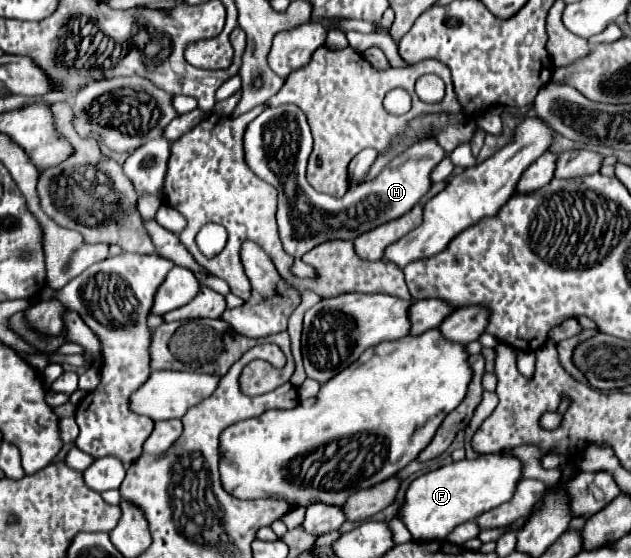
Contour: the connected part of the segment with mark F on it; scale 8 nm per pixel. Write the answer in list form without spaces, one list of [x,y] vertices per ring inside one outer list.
[[[489,453],[477,459],[463,459],[417,477],[409,485],[399,513],[415,541],[445,539],[457,525],[473,521],[481,513],[507,503],[521,479],[523,463],[513,455]]]

